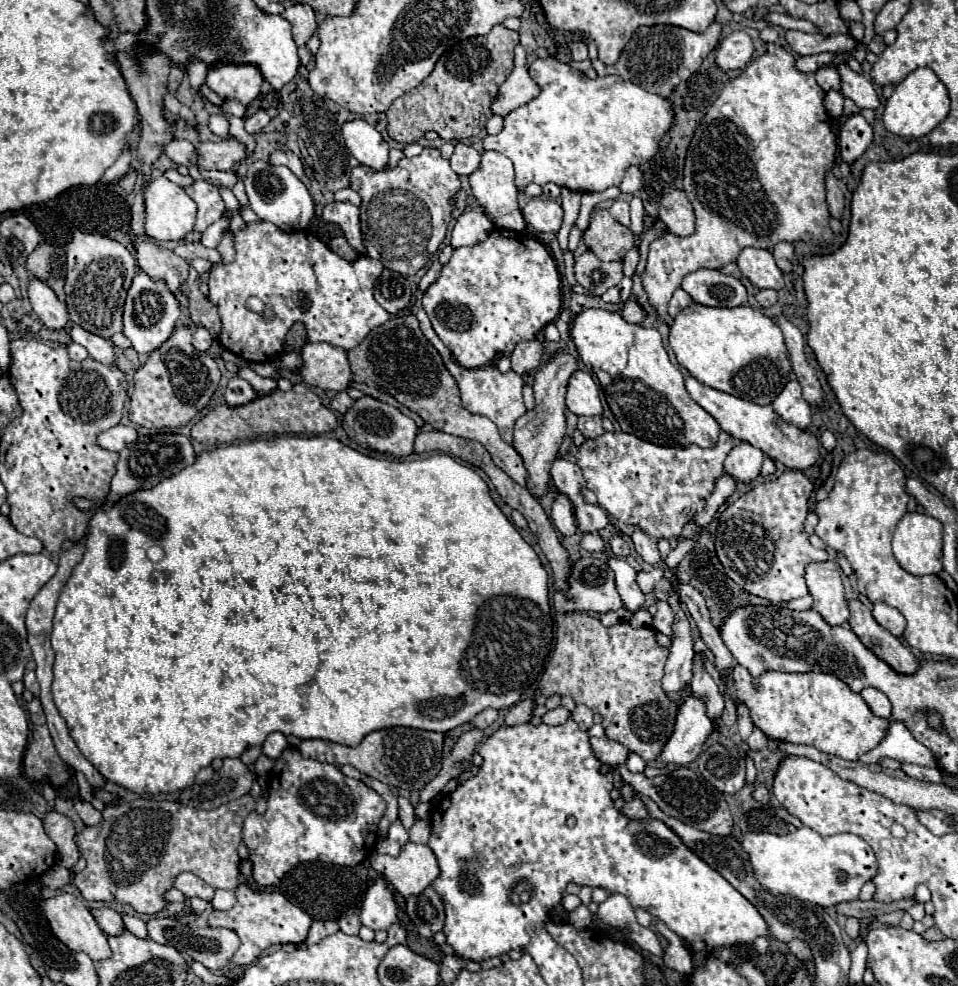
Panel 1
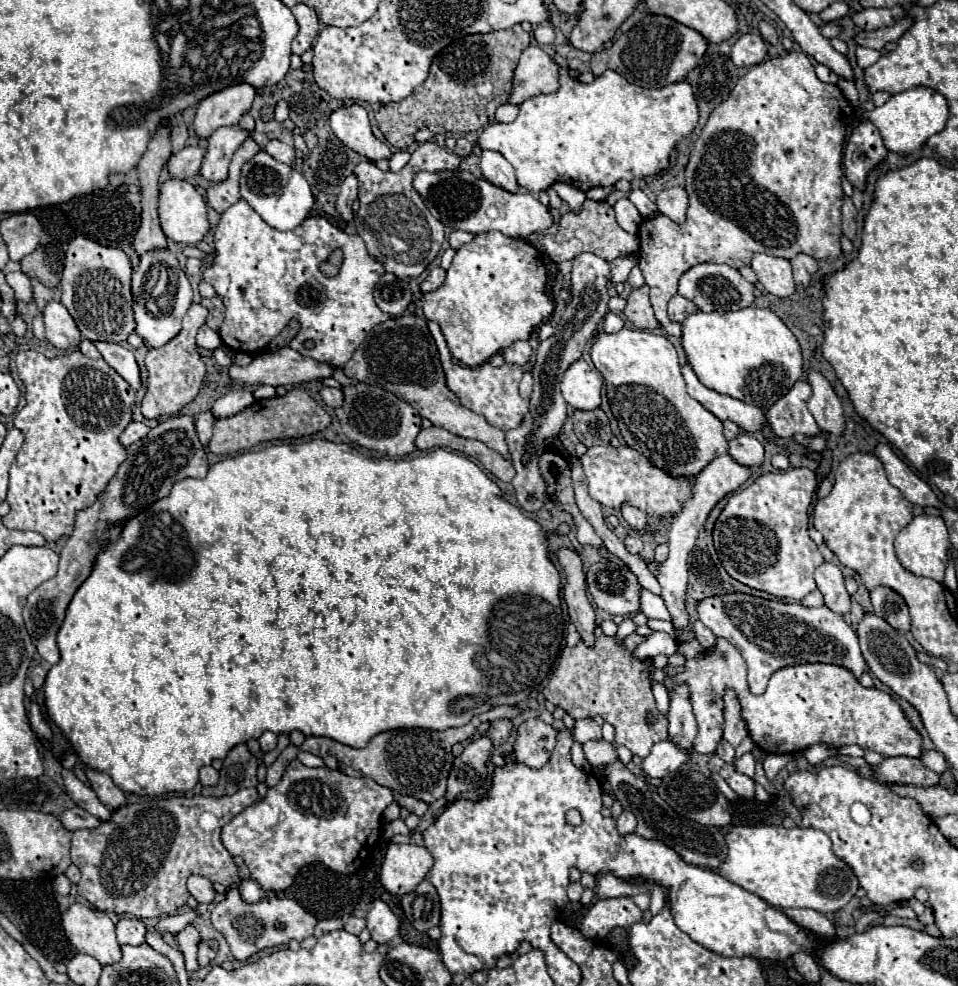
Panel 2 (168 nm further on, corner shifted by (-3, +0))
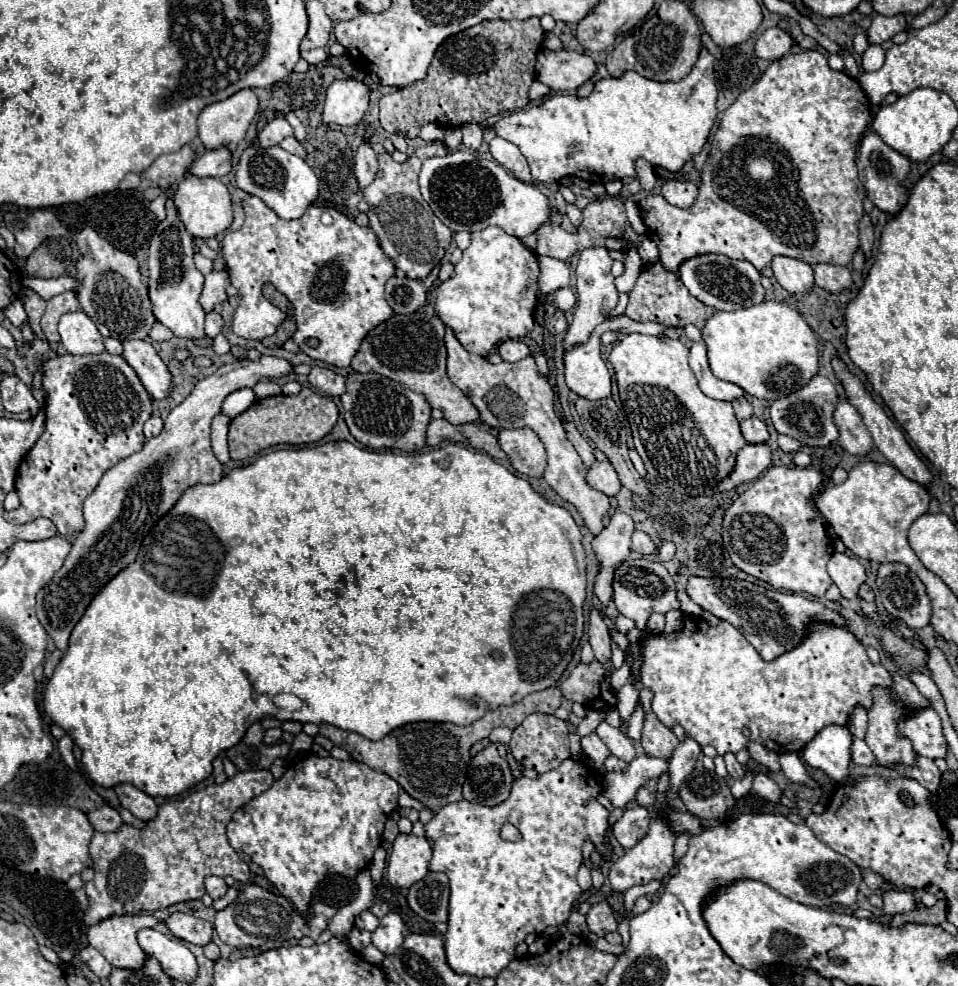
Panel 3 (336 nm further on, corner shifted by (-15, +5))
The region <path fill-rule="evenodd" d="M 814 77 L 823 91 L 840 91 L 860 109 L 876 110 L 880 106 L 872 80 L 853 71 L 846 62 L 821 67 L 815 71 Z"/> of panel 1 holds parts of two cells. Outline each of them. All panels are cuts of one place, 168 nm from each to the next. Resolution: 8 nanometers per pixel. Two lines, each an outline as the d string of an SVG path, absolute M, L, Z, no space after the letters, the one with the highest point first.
M831 63L828 67L835 69L841 78L840 92L853 101L860 109L876 110L880 99L874 89L875 84L861 73L853 71L847 63Z
M821 67L815 71L814 77L817 84L821 86L821 89L825 92L831 90L840 91L841 90L841 78L839 73L832 67Z

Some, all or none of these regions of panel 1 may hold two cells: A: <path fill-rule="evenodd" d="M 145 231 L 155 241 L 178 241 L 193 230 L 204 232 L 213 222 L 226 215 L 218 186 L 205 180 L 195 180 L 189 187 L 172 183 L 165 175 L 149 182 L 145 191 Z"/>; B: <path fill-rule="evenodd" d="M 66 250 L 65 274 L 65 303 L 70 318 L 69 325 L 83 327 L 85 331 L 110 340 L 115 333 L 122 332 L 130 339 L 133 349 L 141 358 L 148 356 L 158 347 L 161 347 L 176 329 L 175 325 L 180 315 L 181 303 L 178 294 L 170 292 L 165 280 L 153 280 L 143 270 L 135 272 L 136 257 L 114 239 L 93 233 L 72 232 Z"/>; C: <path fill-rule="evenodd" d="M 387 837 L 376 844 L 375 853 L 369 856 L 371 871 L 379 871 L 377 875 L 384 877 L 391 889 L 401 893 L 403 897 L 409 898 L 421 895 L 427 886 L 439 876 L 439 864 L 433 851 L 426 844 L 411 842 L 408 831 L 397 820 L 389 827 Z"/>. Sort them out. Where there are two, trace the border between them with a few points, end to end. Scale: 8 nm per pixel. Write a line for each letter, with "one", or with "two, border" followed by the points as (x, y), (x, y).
A: two, border (184, 188), (186, 194), (196, 205), (194, 229)
B: two, border (136, 273), (126, 292), (122, 312), (122, 331)
C: two, border (409, 839), (395, 856), (386, 853), (375, 853)

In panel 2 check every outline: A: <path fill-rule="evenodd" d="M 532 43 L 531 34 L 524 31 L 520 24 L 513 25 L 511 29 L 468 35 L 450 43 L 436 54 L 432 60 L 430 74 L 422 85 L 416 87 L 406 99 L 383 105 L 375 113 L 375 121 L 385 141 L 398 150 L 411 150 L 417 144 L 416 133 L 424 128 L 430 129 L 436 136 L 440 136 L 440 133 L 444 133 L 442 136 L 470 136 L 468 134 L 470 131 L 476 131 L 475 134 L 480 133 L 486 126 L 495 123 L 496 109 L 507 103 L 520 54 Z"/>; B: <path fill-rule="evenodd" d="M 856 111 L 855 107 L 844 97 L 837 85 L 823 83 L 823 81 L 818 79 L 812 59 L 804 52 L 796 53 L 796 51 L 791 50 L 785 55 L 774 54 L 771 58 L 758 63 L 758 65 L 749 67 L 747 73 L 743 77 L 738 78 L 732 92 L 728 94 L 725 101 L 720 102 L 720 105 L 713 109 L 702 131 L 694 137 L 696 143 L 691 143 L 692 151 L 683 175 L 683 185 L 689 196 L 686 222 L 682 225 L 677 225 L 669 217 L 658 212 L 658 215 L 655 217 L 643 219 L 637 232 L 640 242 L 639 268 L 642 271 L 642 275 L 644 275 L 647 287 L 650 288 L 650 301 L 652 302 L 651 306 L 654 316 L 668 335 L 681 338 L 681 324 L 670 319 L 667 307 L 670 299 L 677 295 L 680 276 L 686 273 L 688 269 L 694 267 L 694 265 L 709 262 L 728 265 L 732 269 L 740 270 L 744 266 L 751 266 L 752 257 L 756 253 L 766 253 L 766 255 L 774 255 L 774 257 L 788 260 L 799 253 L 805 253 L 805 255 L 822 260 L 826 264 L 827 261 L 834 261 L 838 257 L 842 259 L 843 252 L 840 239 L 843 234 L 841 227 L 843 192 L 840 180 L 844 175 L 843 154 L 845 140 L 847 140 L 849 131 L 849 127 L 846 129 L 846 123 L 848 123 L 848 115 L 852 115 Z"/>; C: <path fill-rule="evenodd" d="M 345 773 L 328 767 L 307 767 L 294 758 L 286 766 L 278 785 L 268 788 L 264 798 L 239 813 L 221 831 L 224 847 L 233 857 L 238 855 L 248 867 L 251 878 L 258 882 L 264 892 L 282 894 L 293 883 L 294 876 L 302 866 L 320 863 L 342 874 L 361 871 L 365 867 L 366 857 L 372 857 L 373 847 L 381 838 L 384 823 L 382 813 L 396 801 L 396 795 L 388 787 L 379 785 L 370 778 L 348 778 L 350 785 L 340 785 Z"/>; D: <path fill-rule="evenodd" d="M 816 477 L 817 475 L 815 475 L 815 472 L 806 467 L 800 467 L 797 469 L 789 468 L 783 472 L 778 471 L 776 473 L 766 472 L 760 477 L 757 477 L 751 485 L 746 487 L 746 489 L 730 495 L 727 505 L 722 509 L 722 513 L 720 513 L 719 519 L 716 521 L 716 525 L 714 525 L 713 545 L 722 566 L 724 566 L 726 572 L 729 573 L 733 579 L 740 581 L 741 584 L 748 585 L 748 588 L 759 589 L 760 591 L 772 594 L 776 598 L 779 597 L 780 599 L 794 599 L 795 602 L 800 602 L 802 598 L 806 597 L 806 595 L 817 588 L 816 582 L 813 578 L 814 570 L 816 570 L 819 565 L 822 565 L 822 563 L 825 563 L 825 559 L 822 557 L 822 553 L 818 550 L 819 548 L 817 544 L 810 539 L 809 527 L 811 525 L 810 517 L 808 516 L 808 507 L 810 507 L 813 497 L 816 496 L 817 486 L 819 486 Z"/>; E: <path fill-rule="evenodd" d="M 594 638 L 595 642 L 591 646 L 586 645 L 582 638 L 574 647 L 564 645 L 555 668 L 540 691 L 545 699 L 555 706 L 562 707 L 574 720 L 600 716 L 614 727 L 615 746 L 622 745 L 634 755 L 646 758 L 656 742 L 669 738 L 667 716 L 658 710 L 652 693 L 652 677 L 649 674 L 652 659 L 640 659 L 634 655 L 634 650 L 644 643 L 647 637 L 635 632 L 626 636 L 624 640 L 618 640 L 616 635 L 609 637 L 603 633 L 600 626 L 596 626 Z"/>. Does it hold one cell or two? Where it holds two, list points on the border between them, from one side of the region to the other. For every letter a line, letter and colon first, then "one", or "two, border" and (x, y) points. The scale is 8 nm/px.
A: one
B: one
C: one
D: one
E: one

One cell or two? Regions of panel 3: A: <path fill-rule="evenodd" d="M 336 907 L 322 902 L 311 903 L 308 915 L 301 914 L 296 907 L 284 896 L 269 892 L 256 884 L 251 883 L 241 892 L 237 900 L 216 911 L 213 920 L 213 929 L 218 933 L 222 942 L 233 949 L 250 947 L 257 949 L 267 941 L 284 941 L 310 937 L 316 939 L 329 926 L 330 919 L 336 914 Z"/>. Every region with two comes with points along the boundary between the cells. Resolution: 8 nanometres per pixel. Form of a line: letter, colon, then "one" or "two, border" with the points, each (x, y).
A: one

